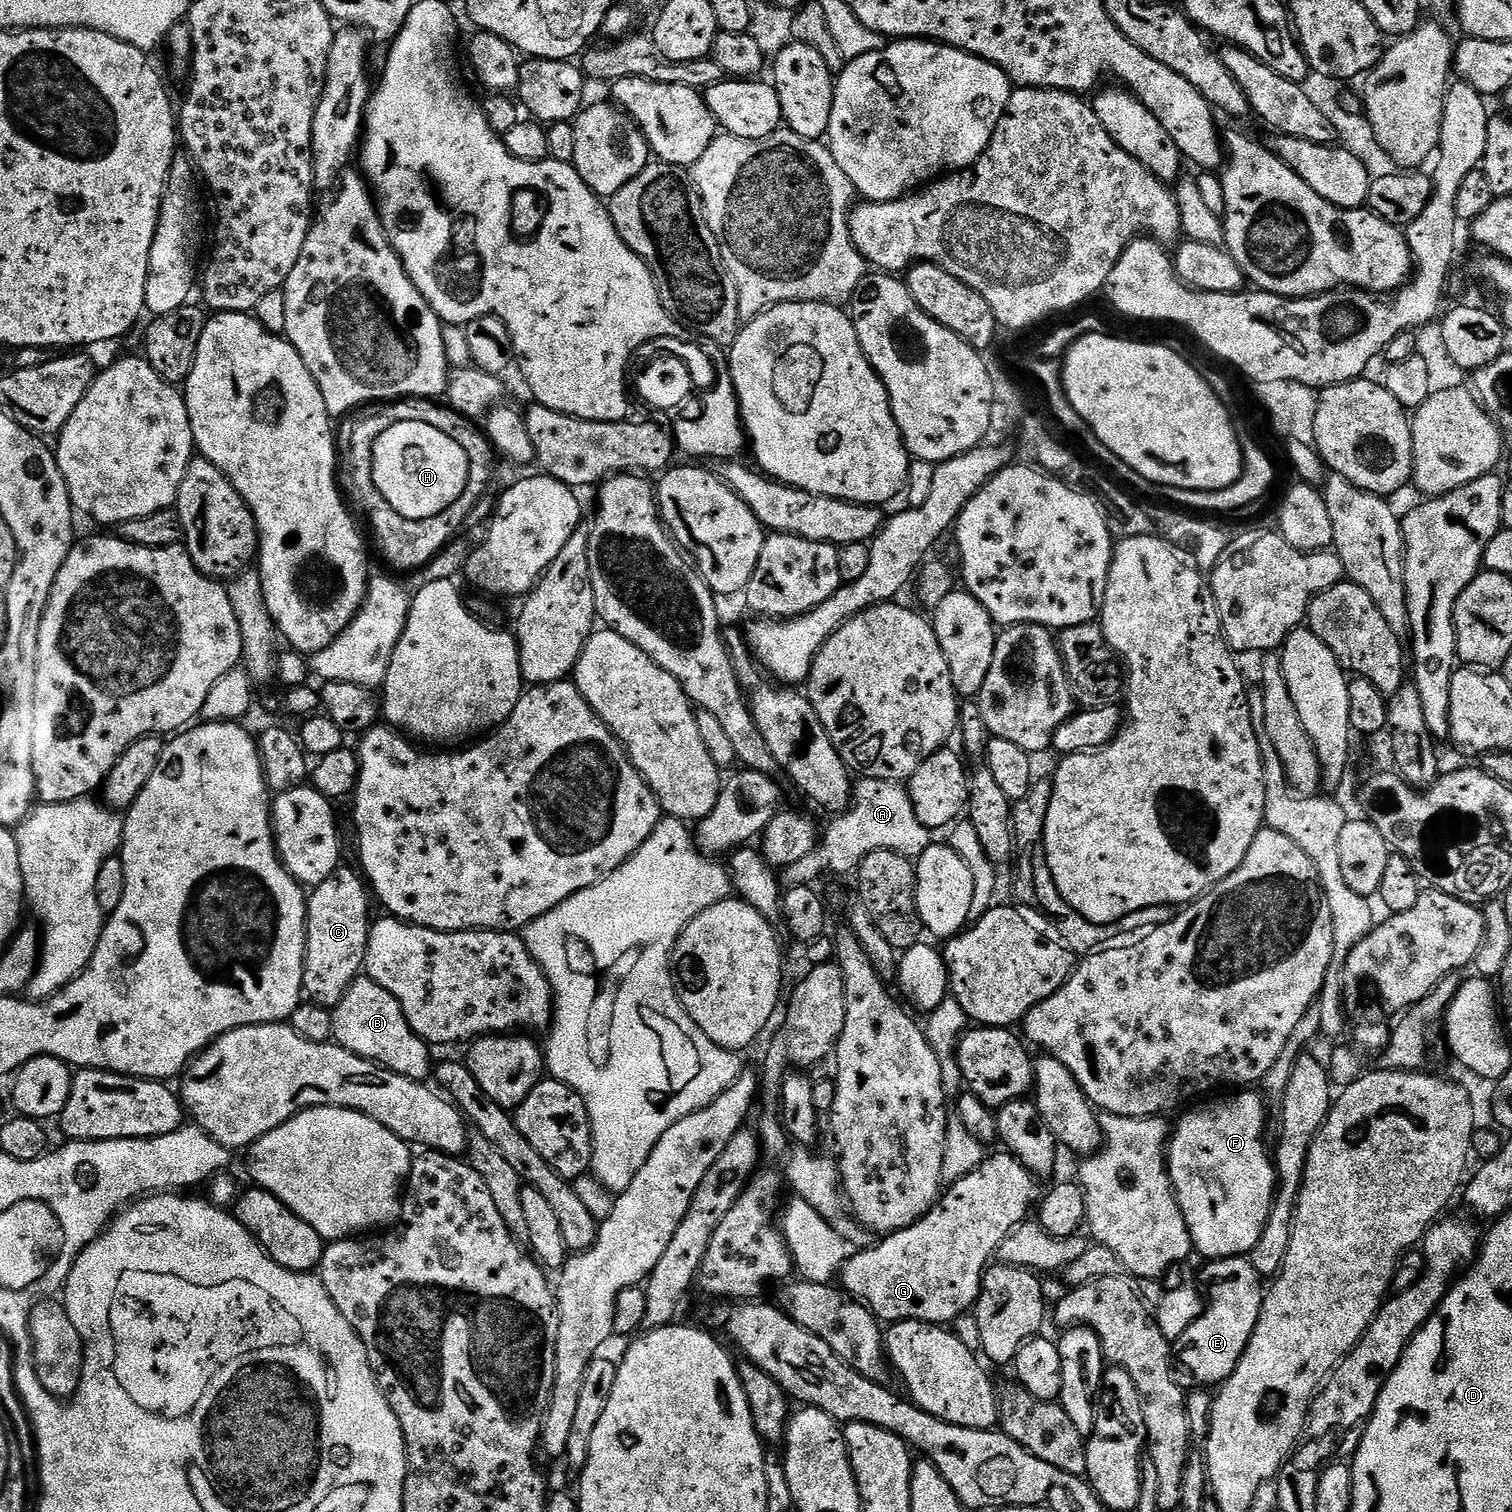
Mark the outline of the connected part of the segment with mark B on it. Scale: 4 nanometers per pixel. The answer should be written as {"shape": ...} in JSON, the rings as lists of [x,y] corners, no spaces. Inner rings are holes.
{"shape":[[[358,978],[348,988],[348,993],[335,1005],[334,1018],[335,1043],[356,1056],[373,1060],[394,1074],[402,1074],[411,1080],[427,1081],[434,1072],[434,1059],[428,1051],[430,1045],[406,1022],[406,1014],[390,994],[378,982],[367,978]]]}

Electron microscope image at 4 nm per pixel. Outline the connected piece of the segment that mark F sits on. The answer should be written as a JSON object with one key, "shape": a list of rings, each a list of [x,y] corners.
{"shape":[[[1240,1090],[1237,1092],[1240,1092],[1237,1094],[1237,1096],[1228,1096],[1225,1098],[1225,1100],[1209,1099],[1207,1102],[1204,1102],[1209,1102],[1209,1104],[1204,1104],[1201,1106],[1201,1108],[1196,1108],[1193,1110],[1193,1112],[1186,1113],[1185,1116],[1182,1117],[1181,1120],[1177,1122],[1177,1124],[1174,1124],[1174,1127],[1171,1129],[1170,1139],[1168,1141],[1168,1150],[1166,1153],[1168,1157],[1168,1176],[1172,1179],[1172,1189],[1176,1191],[1176,1201],[1178,1202],[1178,1206],[1180,1207],[1180,1209],[1182,1210],[1182,1214],[1186,1218],[1186,1226],[1190,1230],[1190,1238],[1192,1239],[1193,1249],[1195,1249],[1197,1253],[1201,1252],[1202,1255],[1208,1256],[1204,1258],[1207,1258],[1212,1262],[1215,1262],[1217,1260],[1225,1260],[1226,1258],[1230,1258],[1231,1256],[1248,1256],[1249,1253],[1251,1253],[1252,1247],[1255,1246],[1258,1242],[1258,1238],[1262,1238],[1262,1230],[1264,1229],[1264,1227],[1266,1226],[1266,1222],[1268,1221],[1268,1215],[1270,1214],[1270,1210],[1272,1209],[1273,1203],[1275,1201],[1276,1189],[1278,1187],[1276,1165],[1274,1163],[1273,1157],[1270,1155],[1269,1149],[1268,1152],[1266,1149],[1264,1149],[1264,1123],[1266,1123],[1268,1120],[1268,1108],[1266,1105],[1264,1105],[1263,1098],[1260,1097],[1258,1093],[1256,1093],[1256,1090]]]}

